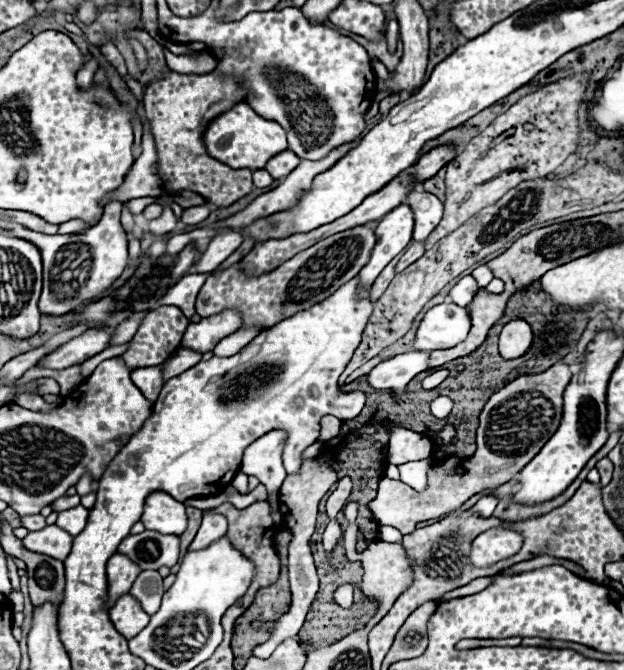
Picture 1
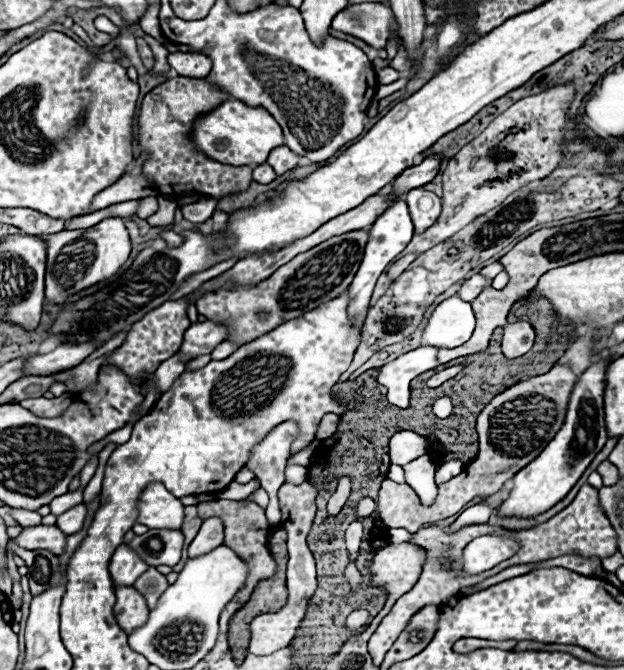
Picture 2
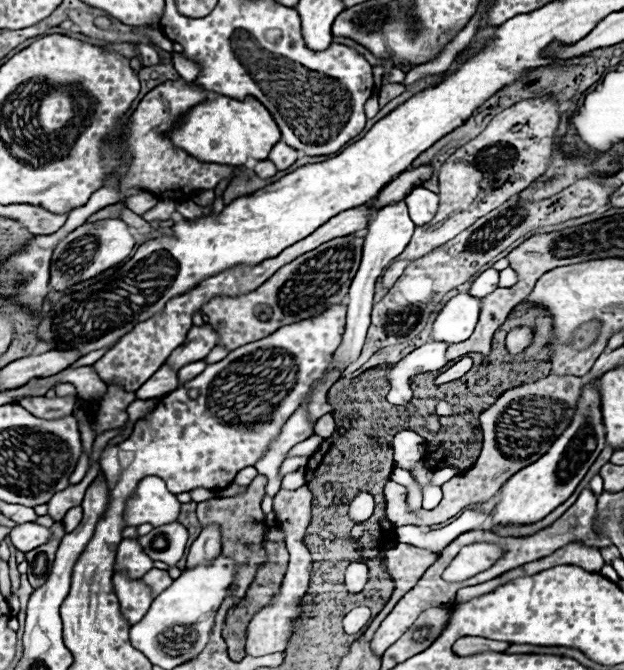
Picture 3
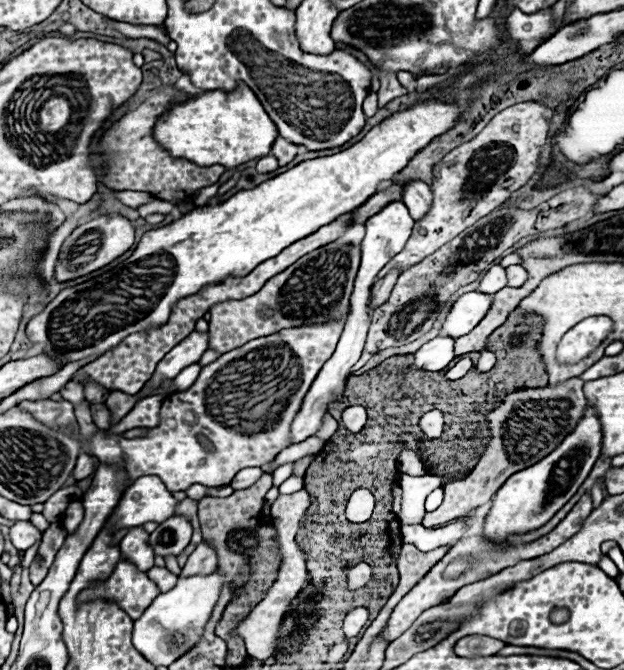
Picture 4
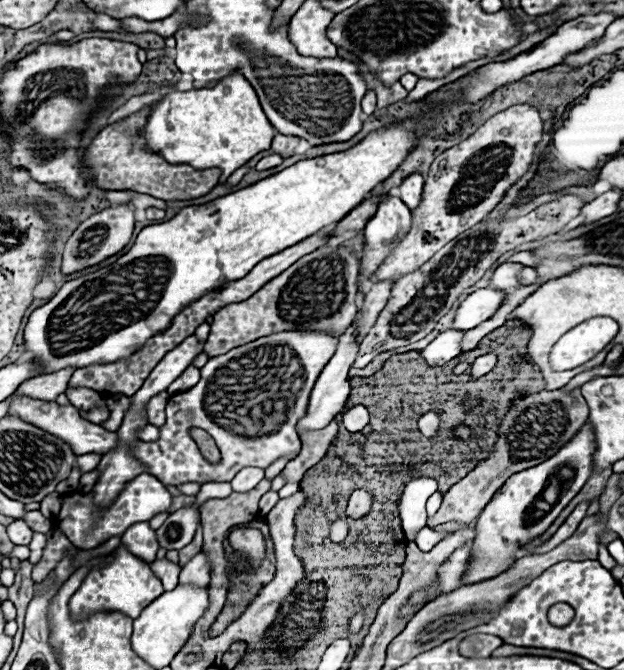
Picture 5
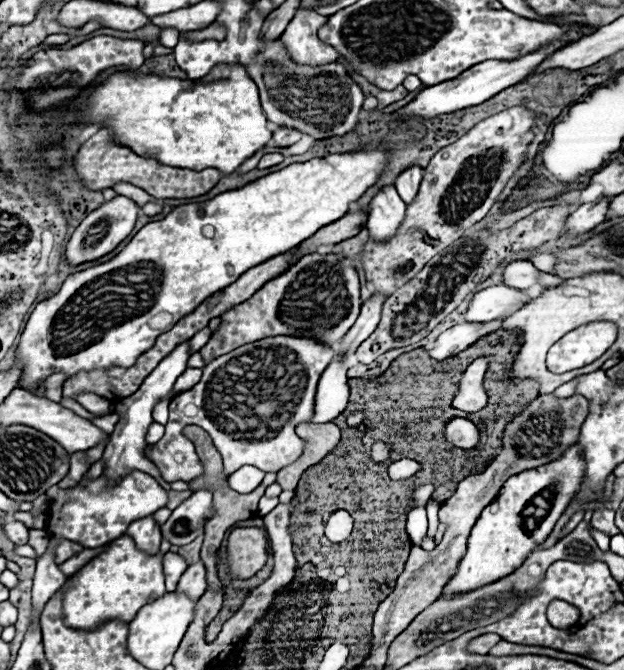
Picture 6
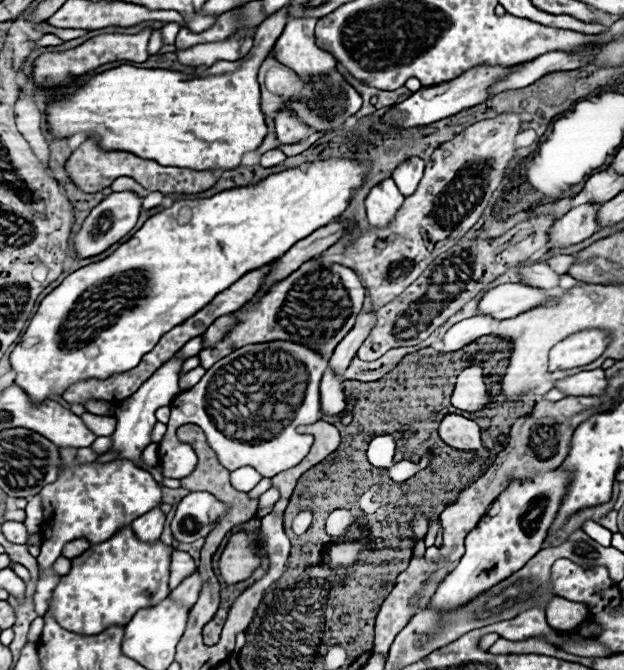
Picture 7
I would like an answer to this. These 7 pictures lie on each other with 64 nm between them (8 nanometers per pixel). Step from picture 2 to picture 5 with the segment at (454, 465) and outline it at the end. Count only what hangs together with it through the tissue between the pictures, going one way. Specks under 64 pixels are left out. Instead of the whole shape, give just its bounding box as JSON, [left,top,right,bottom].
[400,478,436,542]

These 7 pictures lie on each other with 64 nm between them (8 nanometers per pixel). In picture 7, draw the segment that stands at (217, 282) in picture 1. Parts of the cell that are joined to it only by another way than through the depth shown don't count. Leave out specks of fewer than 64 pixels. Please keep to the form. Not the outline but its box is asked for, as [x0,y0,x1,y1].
[198,260,366,370]

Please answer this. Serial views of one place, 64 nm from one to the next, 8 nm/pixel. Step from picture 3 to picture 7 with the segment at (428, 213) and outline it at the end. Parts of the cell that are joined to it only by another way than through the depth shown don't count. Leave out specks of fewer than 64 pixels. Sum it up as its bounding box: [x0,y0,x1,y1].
[392,156,426,196]

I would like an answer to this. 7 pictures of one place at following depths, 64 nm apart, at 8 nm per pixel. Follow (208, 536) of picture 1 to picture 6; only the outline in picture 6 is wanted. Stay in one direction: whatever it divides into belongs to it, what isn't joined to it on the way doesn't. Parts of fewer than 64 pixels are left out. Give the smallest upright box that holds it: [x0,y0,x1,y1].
[176,562,206,600]

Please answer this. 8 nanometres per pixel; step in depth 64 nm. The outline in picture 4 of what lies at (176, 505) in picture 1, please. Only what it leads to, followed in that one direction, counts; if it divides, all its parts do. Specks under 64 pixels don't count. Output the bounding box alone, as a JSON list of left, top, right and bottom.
[106,476,176,532]

